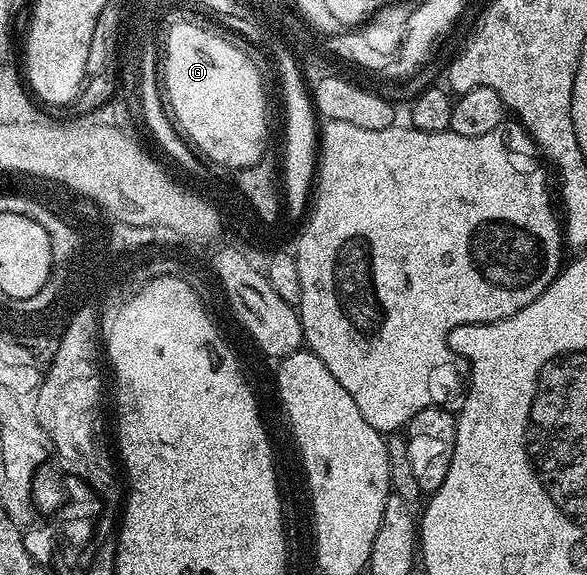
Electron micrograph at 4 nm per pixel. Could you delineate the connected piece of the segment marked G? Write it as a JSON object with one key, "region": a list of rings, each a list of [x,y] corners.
{"region":[[[180,22],[171,27],[168,35],[164,39],[166,45],[166,81],[164,77],[164,87],[166,83],[166,97],[170,100],[169,112],[176,122],[177,128],[188,138],[189,144],[203,158],[215,161],[218,165],[227,165],[231,171],[246,169],[249,165],[255,165],[261,161],[266,149],[266,89],[262,86],[262,77],[258,74],[259,66],[242,49],[238,49],[232,43],[225,41],[217,32],[204,25],[194,25],[192,22]]]}

